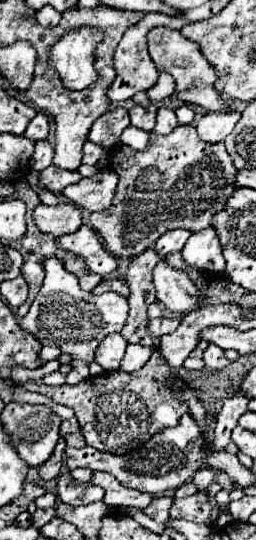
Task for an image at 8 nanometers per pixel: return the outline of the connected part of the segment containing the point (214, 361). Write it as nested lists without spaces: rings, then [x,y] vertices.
[[[215,344],[207,346],[207,350],[203,352],[203,360],[205,360],[205,366],[211,370],[223,370],[229,364],[229,360],[223,356],[223,350]]]

